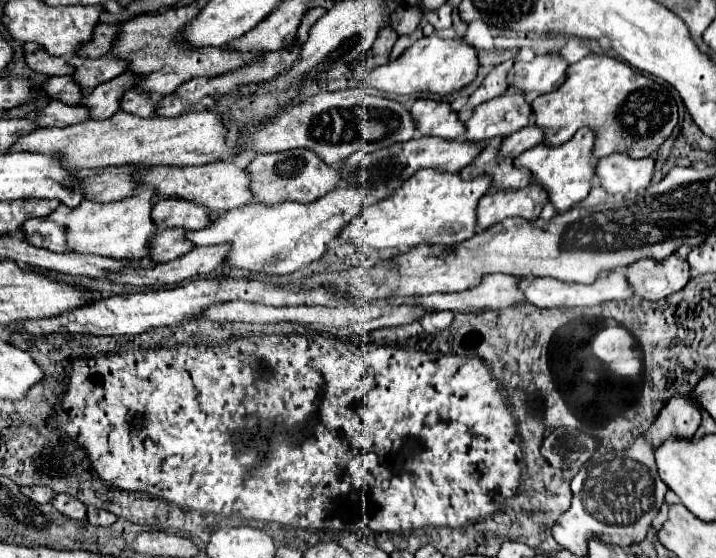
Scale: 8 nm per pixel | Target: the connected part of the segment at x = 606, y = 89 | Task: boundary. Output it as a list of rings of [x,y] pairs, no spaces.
[[[594,53],[570,65],[562,87],[536,97],[532,101],[532,115],[536,127],[544,133],[546,145],[566,143],[580,127],[592,129],[596,133],[596,159],[612,153],[624,153],[632,159],[650,157],[670,137],[678,123],[676,101],[664,85],[636,73],[624,61]]]

